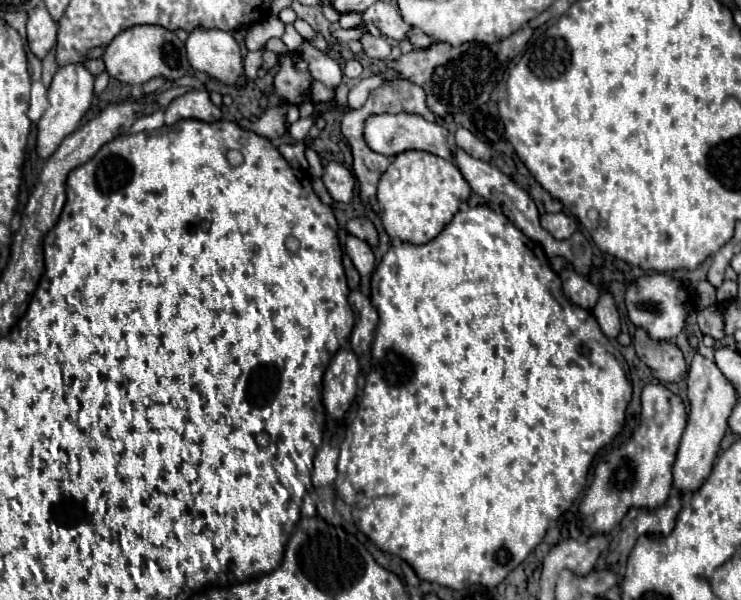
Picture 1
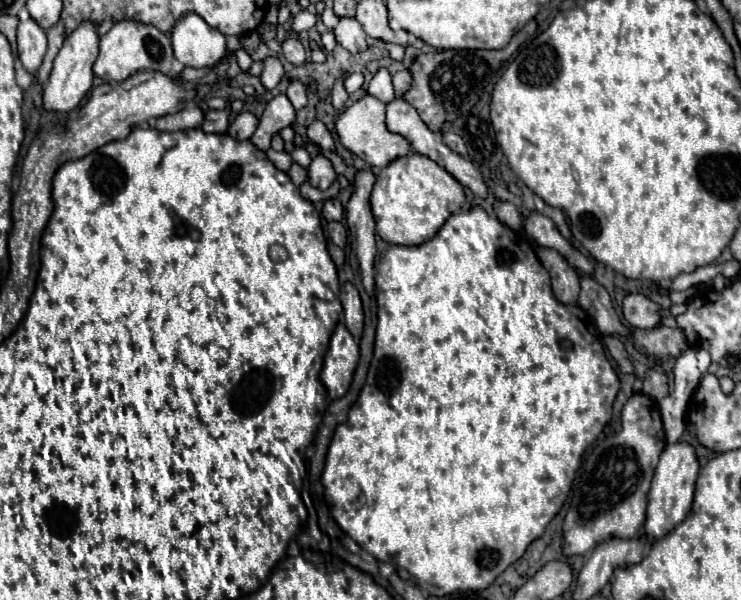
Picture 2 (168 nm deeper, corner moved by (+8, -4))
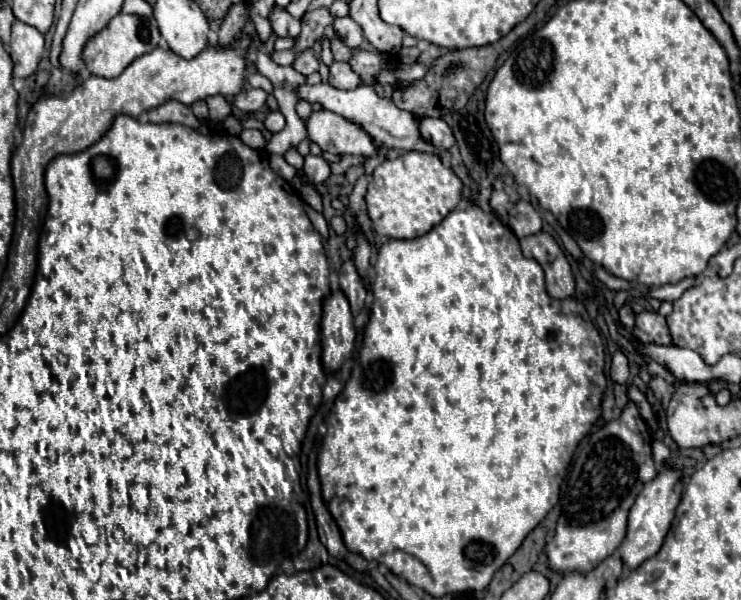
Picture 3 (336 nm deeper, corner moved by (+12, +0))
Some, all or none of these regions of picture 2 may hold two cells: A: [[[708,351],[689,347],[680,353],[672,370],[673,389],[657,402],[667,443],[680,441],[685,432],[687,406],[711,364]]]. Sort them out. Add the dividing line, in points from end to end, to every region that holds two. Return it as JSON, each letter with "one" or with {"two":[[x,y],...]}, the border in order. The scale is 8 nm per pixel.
{"A":"one"}

